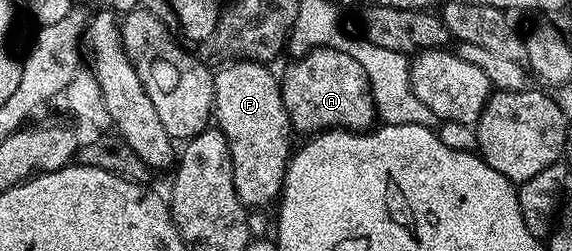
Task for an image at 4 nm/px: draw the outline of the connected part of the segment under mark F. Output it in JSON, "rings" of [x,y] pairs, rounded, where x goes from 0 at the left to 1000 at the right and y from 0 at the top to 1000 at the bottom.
{"rings":[[[413,239],[388,259],[374,291],[376,426],[372,478],[379,506],[397,542],[400,598],[406,614],[407,725],[420,801],[434,833],[460,829],[465,813],[479,817],[495,757],[495,713],[502,689],[502,645],[512,618],[512,514],[509,474],[498,438],[495,355],[486,299],[472,287],[465,251],[449,239]]]}

